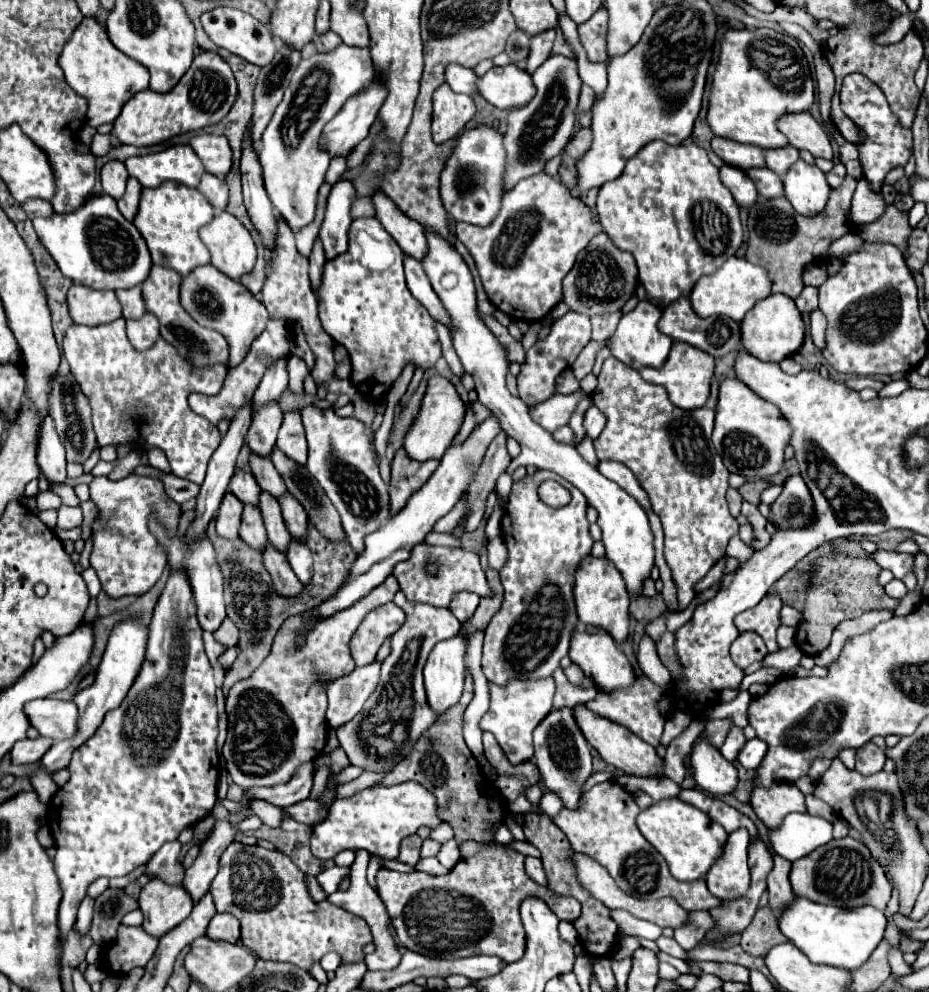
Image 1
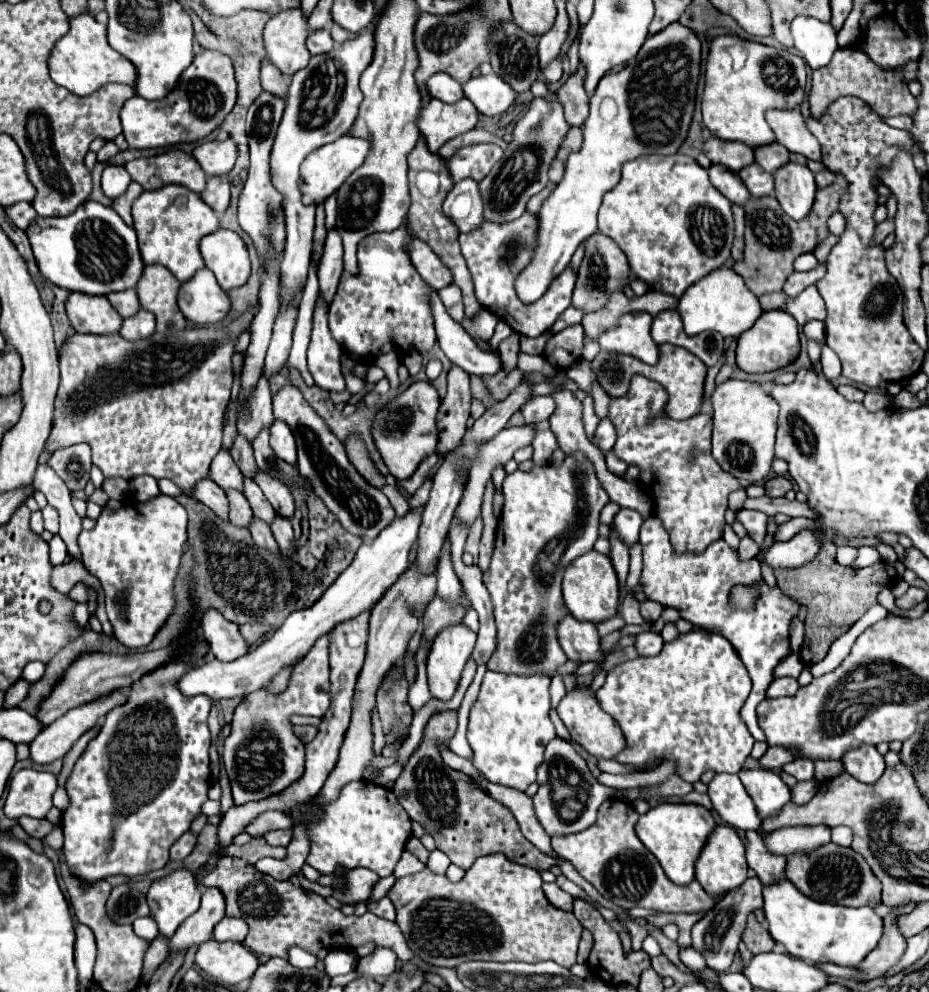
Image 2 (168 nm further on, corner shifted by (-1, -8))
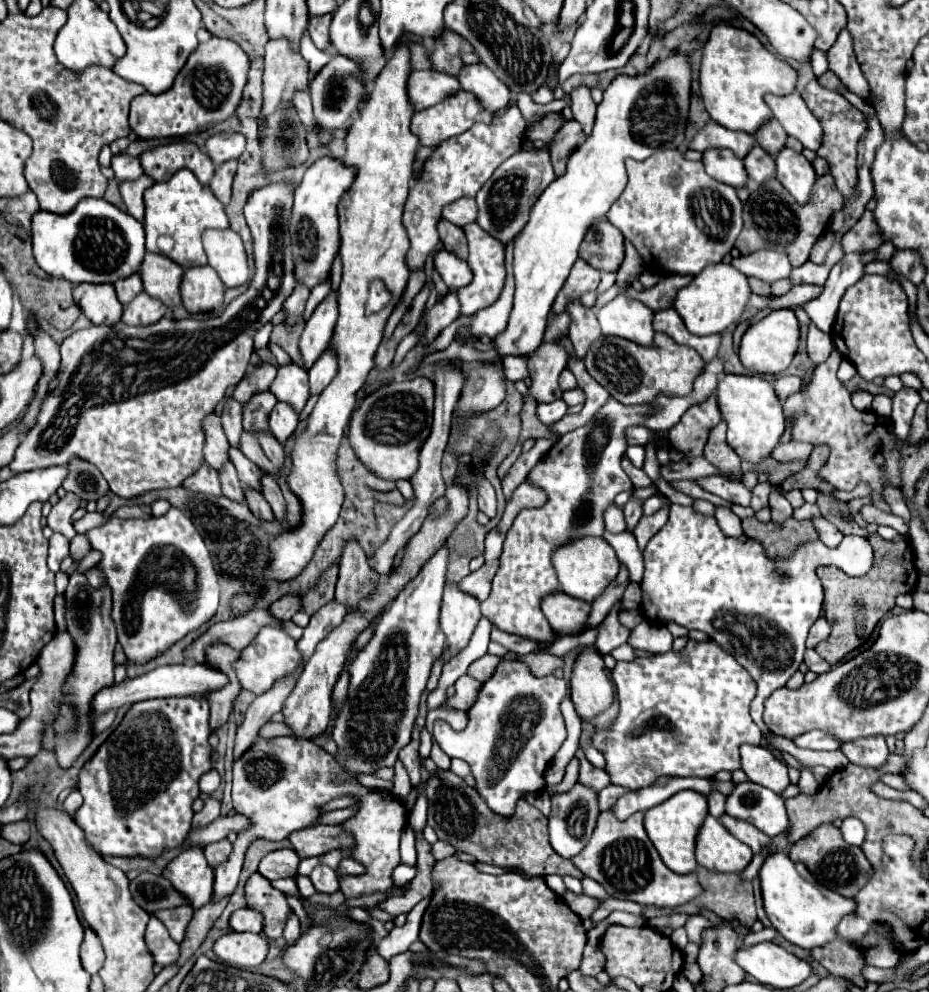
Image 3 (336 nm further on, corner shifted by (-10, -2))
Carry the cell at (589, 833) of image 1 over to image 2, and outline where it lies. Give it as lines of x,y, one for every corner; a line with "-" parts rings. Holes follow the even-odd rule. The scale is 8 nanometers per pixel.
610,798
602,802
598,820
588,830
572,836
554,836
552,850
558,858
570,862
576,872
586,878
606,900
614,902
620,908
642,906
672,914
710,910
714,906
714,900
696,880
686,886
676,886
668,880
660,862
650,854
650,850
646,850
646,846
642,846
640,838
634,832
638,818
640,816
630,802

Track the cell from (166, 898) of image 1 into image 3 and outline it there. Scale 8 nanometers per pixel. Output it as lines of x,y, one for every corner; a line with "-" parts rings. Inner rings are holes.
189,848
181,852
165,866
163,876
189,902
193,910
199,910
211,900
213,868
207,864
201,848

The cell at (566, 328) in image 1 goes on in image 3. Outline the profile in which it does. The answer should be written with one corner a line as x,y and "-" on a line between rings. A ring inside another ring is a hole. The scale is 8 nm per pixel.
559,398
555,402
549,402
549,404
539,404
537,406
537,418
543,422
543,424
553,424
557,420
561,420
567,412
567,404

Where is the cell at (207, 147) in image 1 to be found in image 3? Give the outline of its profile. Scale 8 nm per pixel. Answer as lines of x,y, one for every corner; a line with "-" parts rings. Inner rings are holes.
213,134
205,142
209,158
215,162
215,166
227,162
227,160
237,160
245,152
245,138
243,134

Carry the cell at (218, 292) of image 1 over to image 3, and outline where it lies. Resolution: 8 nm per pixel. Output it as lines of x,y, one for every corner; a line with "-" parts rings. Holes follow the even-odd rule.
211,266
189,268
181,280
183,306
191,312
211,312
221,308
225,294
225,284

